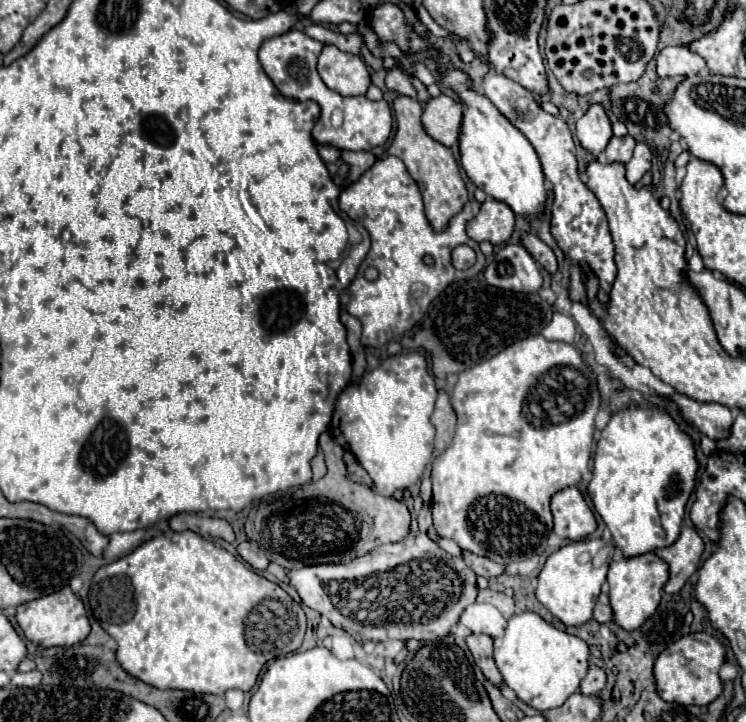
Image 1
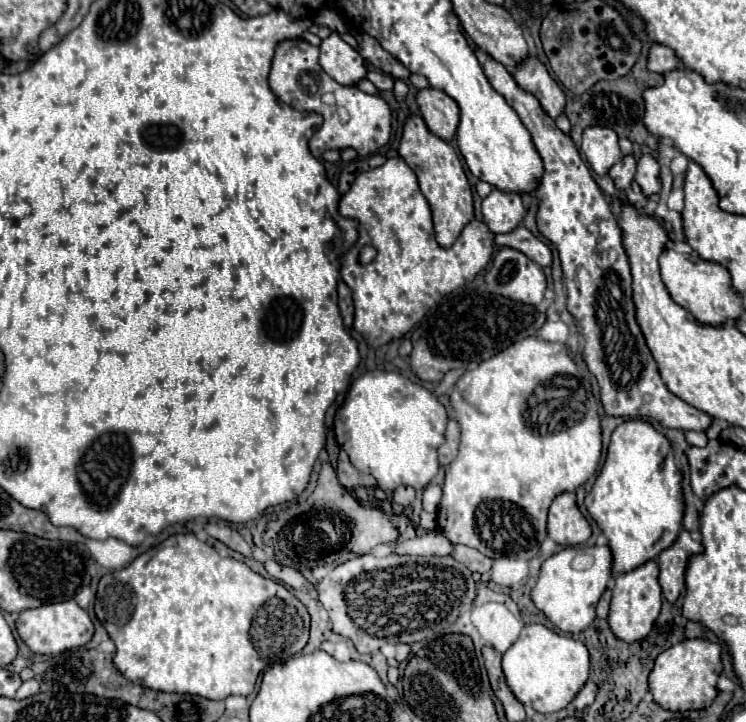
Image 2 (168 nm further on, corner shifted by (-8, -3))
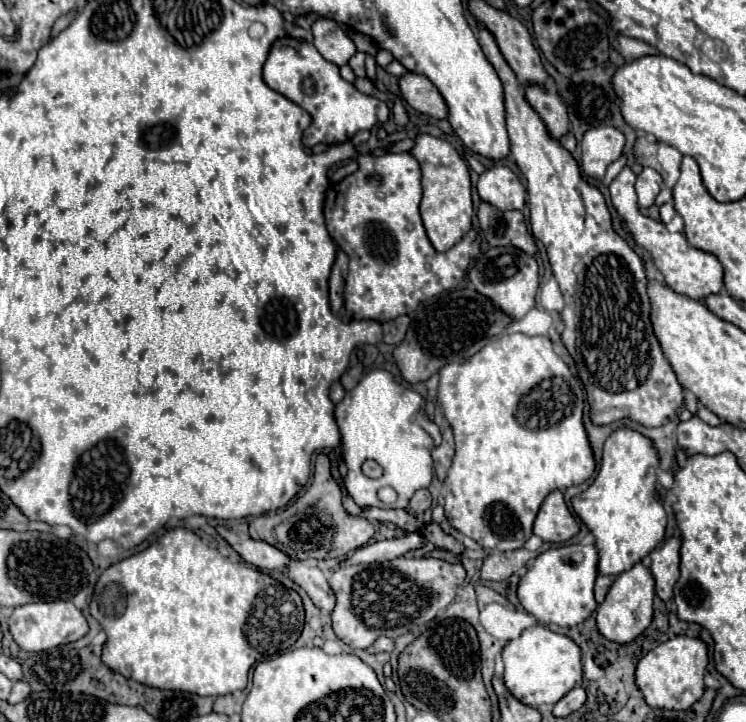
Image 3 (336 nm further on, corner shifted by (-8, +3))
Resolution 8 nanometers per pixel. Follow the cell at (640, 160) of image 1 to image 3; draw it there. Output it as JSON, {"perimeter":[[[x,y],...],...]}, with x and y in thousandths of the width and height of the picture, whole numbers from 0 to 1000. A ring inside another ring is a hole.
{"perimeter":[[[863,231],[850,255],[851,265],[855,267],[855,284],[858,287],[877,284],[877,276],[885,267],[885,256],[887,256],[887,242],[871,231]]]}

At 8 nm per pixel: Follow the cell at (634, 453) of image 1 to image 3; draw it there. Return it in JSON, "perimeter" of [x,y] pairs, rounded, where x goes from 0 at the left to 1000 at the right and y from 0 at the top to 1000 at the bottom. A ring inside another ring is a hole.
{"perimeter":[[[828,594],[810,614],[804,652],[796,669],[767,688],[767,702],[799,744],[802,794],[831,796],[866,771],[893,735],[893,708],[879,686],[882,627],[871,608],[850,594]]]}

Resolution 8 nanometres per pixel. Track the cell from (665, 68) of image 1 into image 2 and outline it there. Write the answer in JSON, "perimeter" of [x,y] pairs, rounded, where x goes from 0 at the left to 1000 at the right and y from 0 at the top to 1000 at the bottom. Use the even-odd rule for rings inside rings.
{"perimeter":[[[877,62],[871,68],[871,76],[869,76],[869,96],[871,98],[893,104],[893,101],[898,101],[903,96],[912,96],[912,93],[914,93],[914,84],[898,65]]]}

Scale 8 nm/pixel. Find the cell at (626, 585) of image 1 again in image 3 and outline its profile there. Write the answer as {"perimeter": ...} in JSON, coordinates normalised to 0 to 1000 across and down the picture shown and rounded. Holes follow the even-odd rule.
{"perimeter":[[[853,780],[845,791],[836,791],[823,802],[810,835],[802,838],[799,866],[804,880],[810,880],[815,888],[823,891],[850,888],[874,860],[874,832],[877,832],[877,799],[861,780]]]}

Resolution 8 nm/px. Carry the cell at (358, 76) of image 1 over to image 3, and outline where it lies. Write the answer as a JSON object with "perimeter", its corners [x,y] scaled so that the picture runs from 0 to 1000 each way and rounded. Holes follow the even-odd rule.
{"perimeter":[[[437,24],[424,26],[418,35],[418,46],[421,46],[418,60],[437,84],[445,84],[450,90],[464,90],[466,79],[477,73],[477,62],[448,26]]]}

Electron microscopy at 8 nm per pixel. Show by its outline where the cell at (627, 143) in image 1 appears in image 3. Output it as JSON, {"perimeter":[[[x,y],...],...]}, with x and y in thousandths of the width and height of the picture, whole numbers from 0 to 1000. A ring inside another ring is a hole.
{"perimeter":[[[836,231],[831,237],[831,242],[820,251],[818,262],[818,276],[820,284],[828,295],[828,301],[836,309],[836,317],[847,325],[847,331],[853,334],[853,339],[858,339],[861,345],[866,345],[874,353],[874,361],[879,367],[879,373],[890,381],[893,395],[920,411],[928,414],[944,414],[952,406],[962,406],[968,400],[968,367],[965,361],[946,348],[938,348],[928,339],[922,339],[920,328],[914,323],[898,323],[890,309],[874,303],[874,301],[863,301],[853,284],[853,267],[850,267],[850,251],[853,242],[845,237],[845,231]]]}

